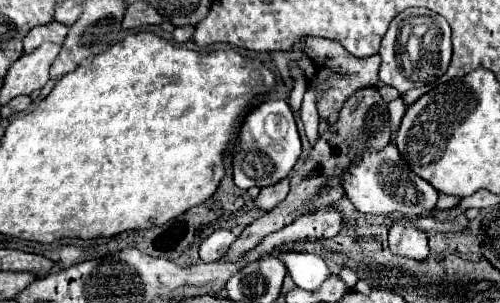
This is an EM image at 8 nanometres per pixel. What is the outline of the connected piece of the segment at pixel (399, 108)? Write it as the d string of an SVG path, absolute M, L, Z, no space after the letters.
M395 98L393 102L389 102L389 116L391 116L391 130L393 130L393 134L397 132L403 114L405 114L405 102L403 102L403 98Z

